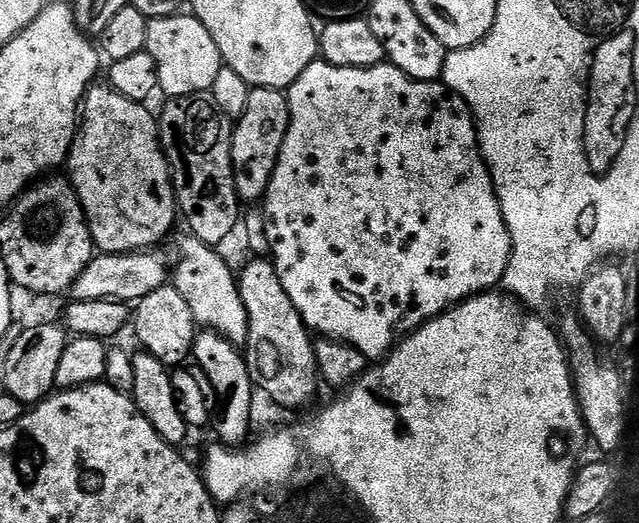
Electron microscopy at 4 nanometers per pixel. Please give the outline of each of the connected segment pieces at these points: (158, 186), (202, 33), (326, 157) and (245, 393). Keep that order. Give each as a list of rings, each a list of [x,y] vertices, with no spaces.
[[[104,82],[93,83],[84,96],[76,139],[66,161],[66,176],[82,202],[92,243],[101,253],[151,249],[175,226],[176,220],[178,224],[176,192],[172,189],[172,172],[164,157],[164,147],[160,145],[158,120],[144,108],[147,107],[141,101],[122,98]]]
[[[191,14],[149,20],[144,51],[154,58],[154,66],[158,66],[159,91],[165,92],[168,98],[211,93],[214,78],[222,66],[220,51],[214,46],[214,38],[210,38],[210,30]]]
[[[322,58],[313,60],[287,89],[290,106],[290,126],[286,142],[282,142],[280,157],[270,178],[268,194],[262,201],[267,217],[267,232],[271,259],[282,282],[282,290],[290,294],[294,310],[304,319],[313,333],[330,340],[341,340],[354,346],[369,362],[379,361],[396,347],[398,341],[414,332],[435,316],[442,315],[472,296],[491,292],[503,281],[510,262],[512,243],[500,203],[492,185],[492,175],[480,153],[476,139],[476,122],[466,101],[448,91],[443,83],[431,80],[412,80],[390,63],[373,68],[343,68],[328,64]]]
[[[200,330],[196,333],[196,343],[192,345],[192,356],[196,360],[195,367],[202,376],[204,371],[203,379],[207,387],[216,391],[214,415],[210,420],[210,428],[216,431],[215,439],[225,446],[243,445],[249,439],[248,431],[252,428],[252,392],[254,393],[245,353],[216,332]]]

